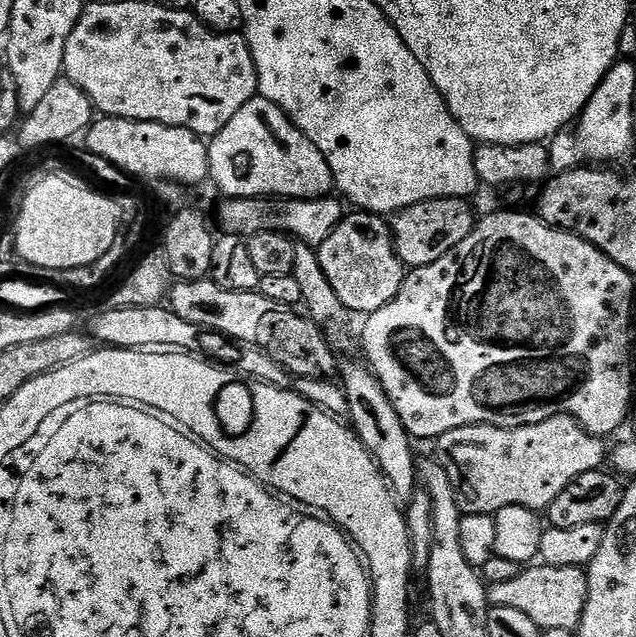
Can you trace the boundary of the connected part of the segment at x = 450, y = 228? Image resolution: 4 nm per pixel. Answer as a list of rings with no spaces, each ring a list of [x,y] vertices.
[[[433,198],[412,204],[393,215],[394,251],[403,267],[419,270],[421,266],[436,264],[436,260],[451,254],[474,231],[476,214],[470,211],[470,204],[464,198]]]

